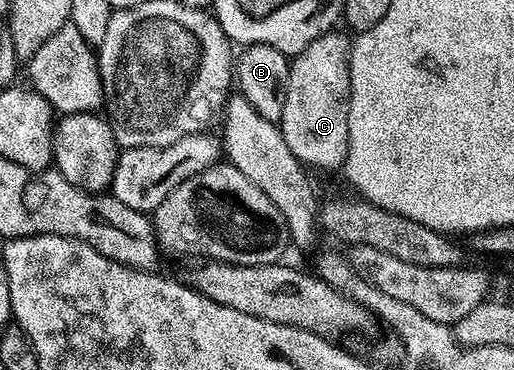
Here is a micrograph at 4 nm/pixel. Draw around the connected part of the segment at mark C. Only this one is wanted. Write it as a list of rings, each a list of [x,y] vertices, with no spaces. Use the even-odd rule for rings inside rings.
[[[330,32],[311,40],[303,52],[292,55],[287,76],[283,116],[279,123],[283,138],[294,156],[306,167],[337,170],[349,155],[350,39]]]

